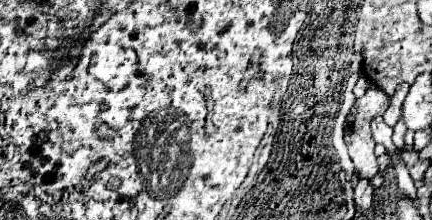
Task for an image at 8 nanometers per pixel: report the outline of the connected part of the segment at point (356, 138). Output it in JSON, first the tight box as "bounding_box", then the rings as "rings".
{"bounding_box":[344,89,388,179],"rings":[[[368,89],[364,97],[356,99],[348,119],[344,141],[348,145],[350,159],[356,165],[356,175],[360,179],[372,179],[378,173],[378,163],[374,155],[374,141],[370,135],[370,121],[382,115],[388,107],[388,97],[382,89]]]}

